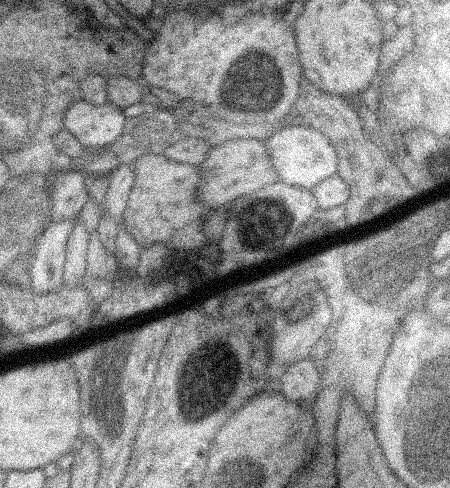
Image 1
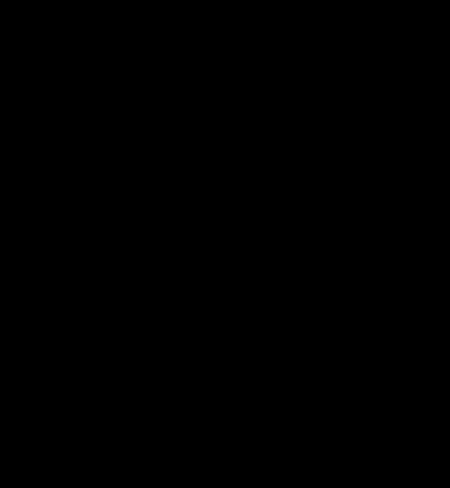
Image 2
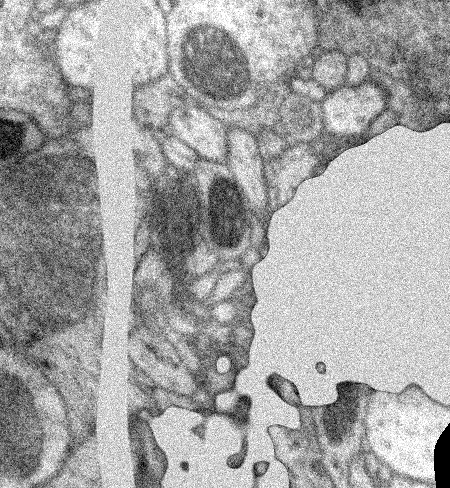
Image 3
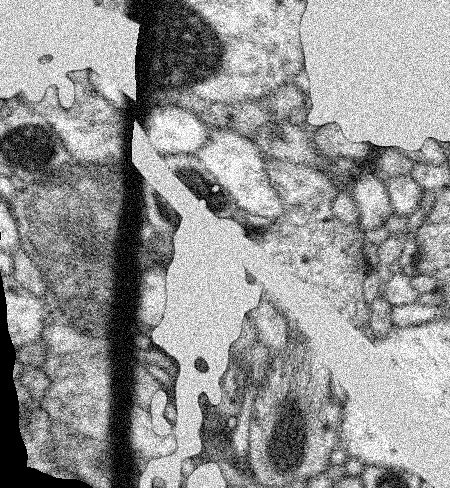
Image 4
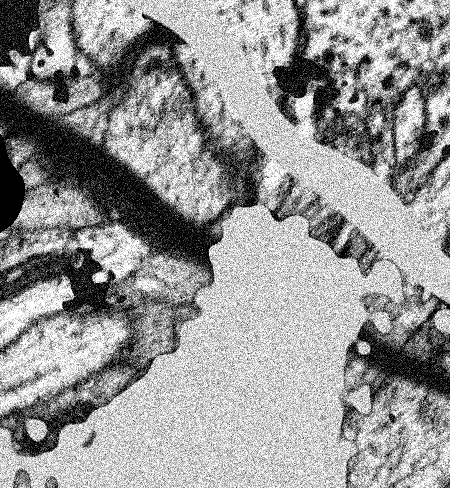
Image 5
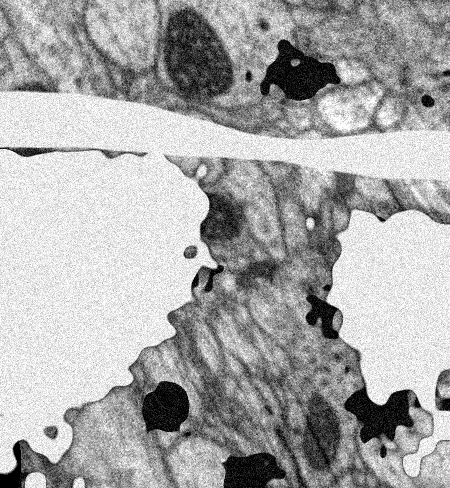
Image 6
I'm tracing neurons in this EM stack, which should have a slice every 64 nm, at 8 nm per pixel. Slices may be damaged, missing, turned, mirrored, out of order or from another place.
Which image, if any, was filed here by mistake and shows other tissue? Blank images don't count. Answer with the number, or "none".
5

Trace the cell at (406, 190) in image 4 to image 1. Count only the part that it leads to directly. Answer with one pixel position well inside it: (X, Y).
(47, 266)

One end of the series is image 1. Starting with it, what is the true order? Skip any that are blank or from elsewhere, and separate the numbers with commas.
1, 3, 6, 4

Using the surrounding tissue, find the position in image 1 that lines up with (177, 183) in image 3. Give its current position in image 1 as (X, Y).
(329, 225)

